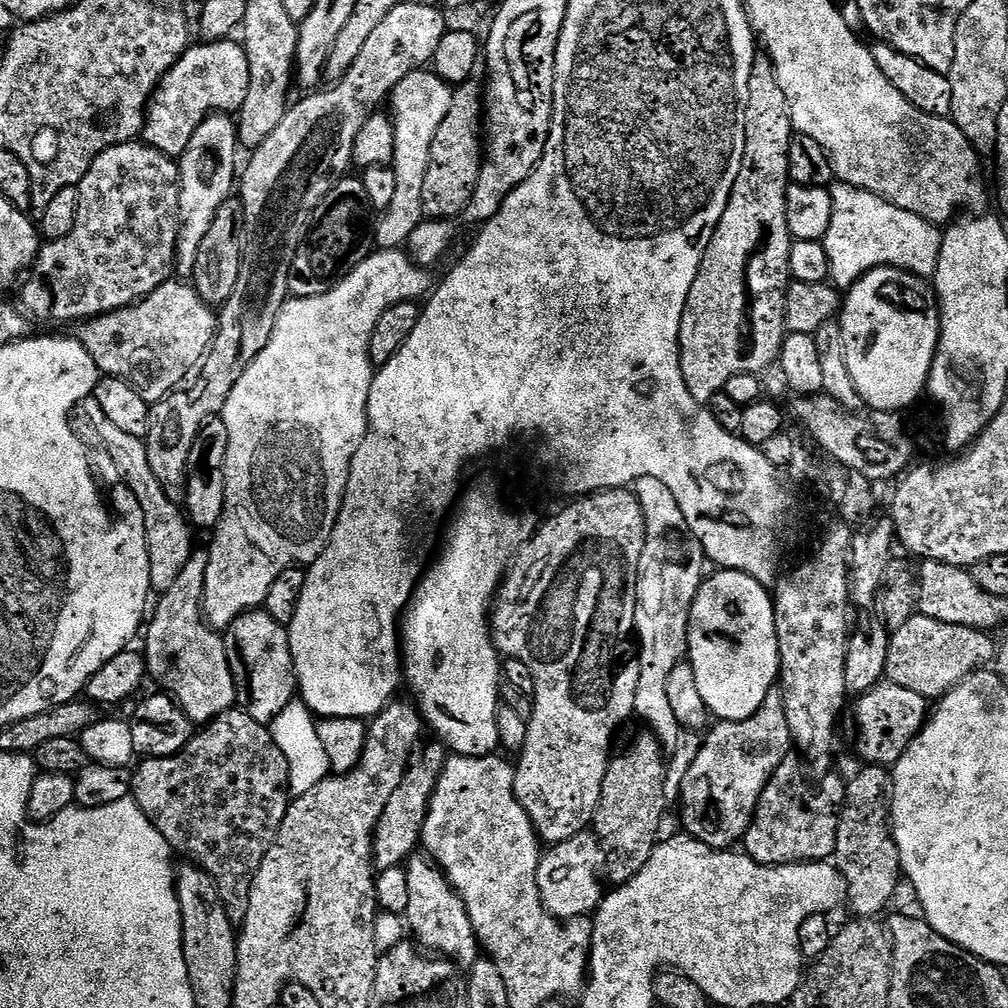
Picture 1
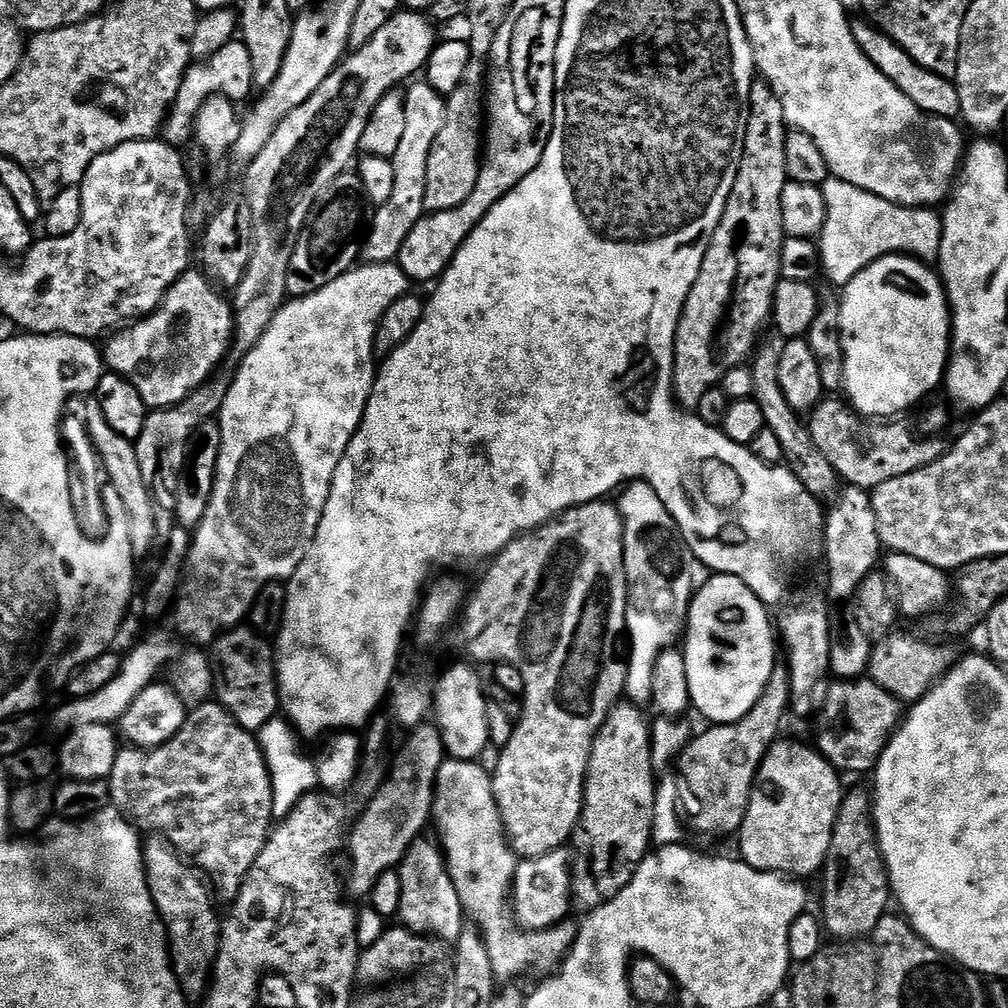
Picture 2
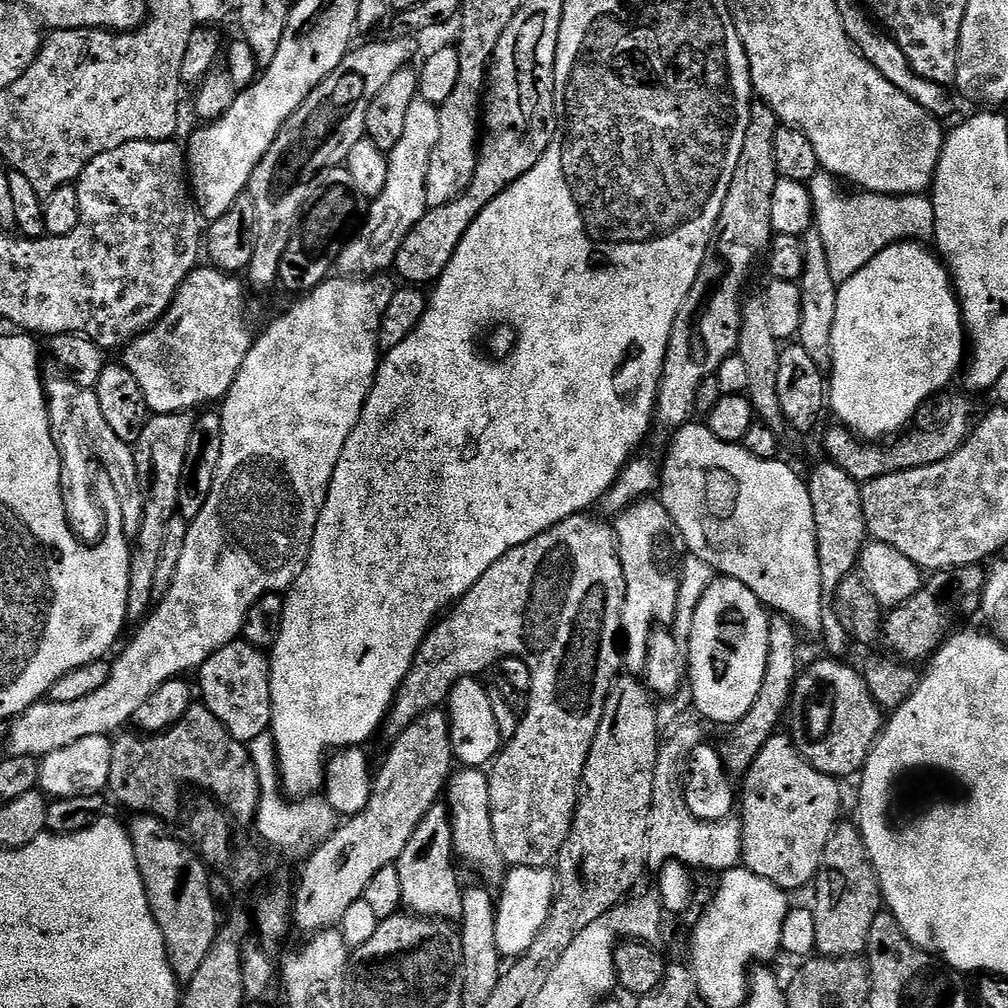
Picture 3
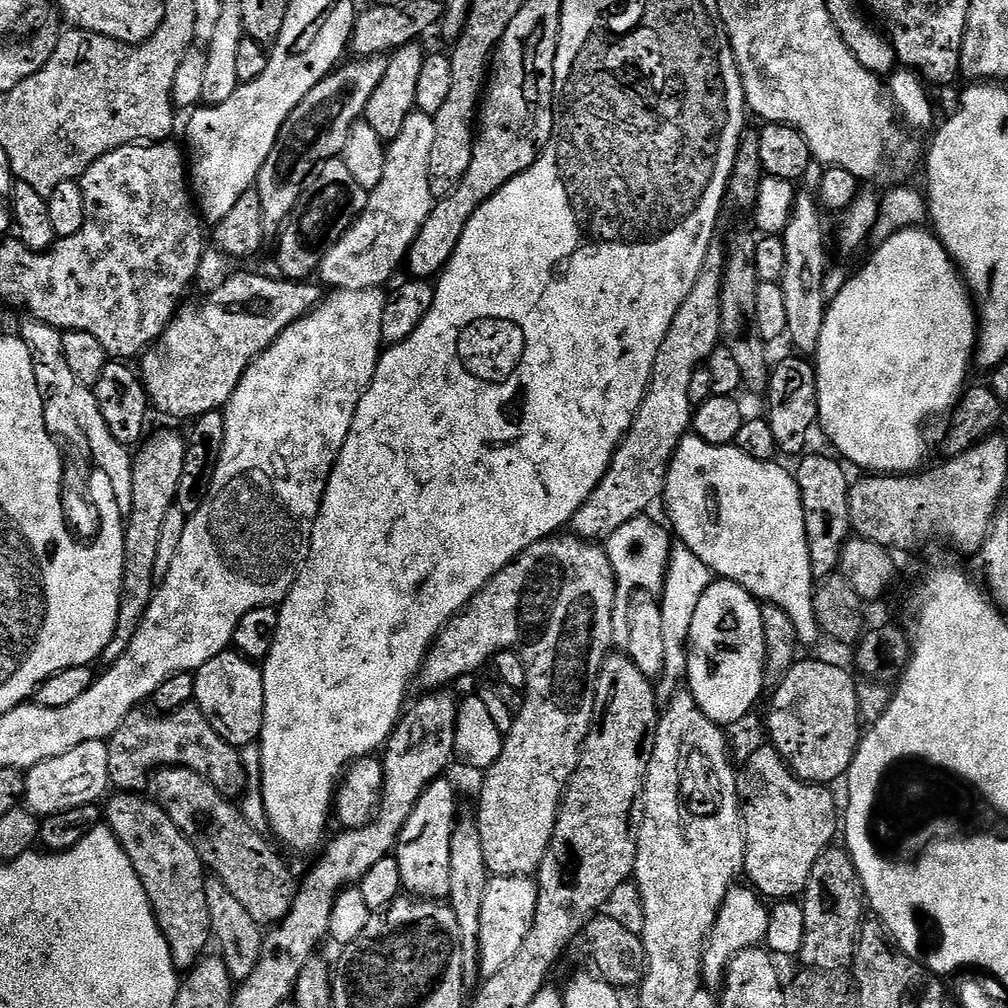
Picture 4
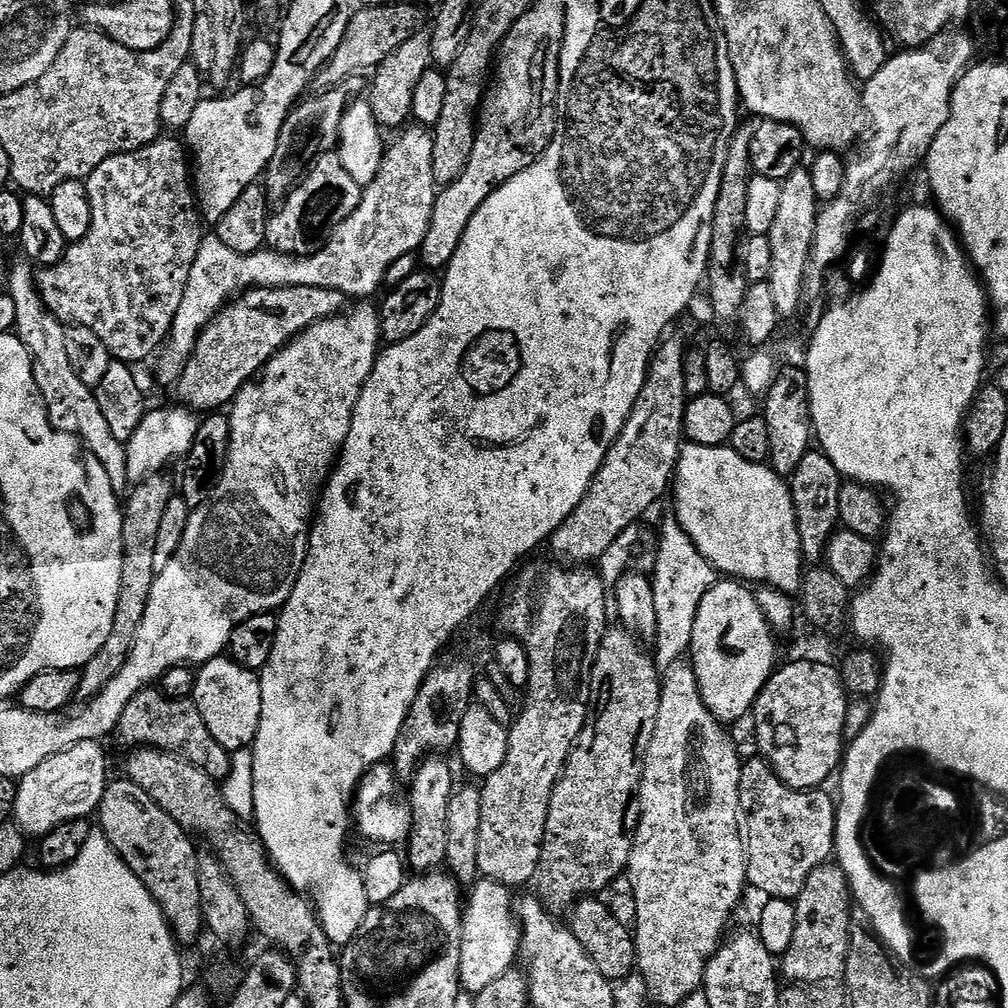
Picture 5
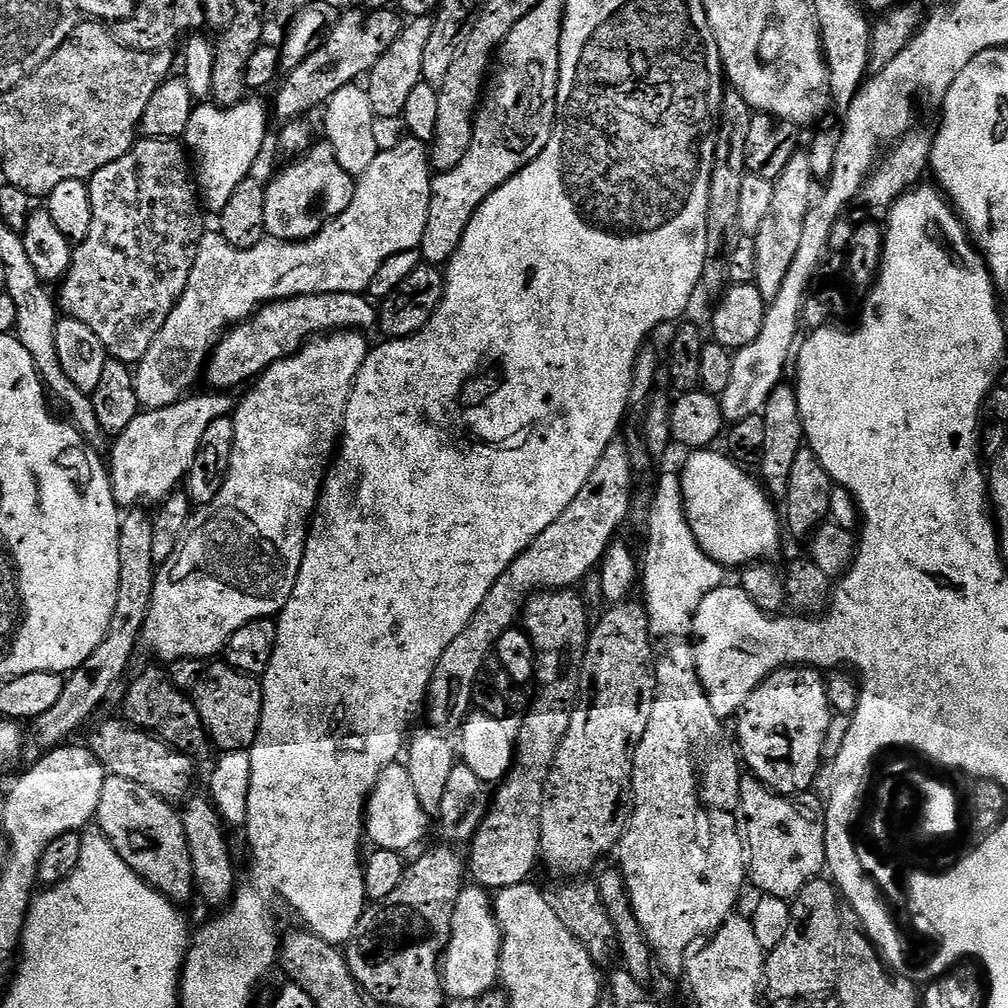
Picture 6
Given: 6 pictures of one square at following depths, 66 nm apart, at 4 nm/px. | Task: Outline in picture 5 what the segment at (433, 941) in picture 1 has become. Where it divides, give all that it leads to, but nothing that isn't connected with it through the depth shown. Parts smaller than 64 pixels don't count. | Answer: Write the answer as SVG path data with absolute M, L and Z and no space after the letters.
M439 755L430 756L410 777L412 793L409 791L406 799L412 807L412 832L406 841L406 864L416 874L439 869L446 861L446 817L458 781L452 777L452 768L444 760L447 759Z

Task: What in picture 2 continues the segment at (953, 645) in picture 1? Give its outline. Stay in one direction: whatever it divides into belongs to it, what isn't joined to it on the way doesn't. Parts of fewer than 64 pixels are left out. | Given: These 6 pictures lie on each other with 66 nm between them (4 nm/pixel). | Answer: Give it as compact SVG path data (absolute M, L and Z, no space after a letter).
M891 633L873 647L868 672L871 679L888 693L894 694L903 703L915 704L931 692L941 677L957 663L958 655L952 647L940 645L943 643L930 644L898 633Z

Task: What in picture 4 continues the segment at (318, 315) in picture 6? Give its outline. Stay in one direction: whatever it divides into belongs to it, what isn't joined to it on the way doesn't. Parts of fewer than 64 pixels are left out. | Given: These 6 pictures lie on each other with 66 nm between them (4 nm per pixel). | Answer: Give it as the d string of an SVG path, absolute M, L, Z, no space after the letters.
M233 271L228 279L222 282L222 286L203 297L205 300L197 308L184 306L177 311L168 324L168 329L143 353L139 361L141 364L138 364L139 375L144 381L148 399L155 411L157 408L176 420L188 420L187 422L195 421L198 416L221 411L230 402L242 374L246 374L252 362L280 337L282 330L298 322L307 312L314 311L326 295L325 289L319 283L273 276Z

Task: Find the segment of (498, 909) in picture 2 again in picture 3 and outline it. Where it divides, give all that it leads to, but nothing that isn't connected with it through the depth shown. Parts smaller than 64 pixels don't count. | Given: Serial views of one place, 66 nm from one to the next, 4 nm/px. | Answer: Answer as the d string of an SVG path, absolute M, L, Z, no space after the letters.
M461 767L453 771L446 789L446 804L452 817L452 846L455 855L461 861L469 860L474 867L480 868L482 875L499 881L506 865L494 842L492 807L488 797L488 776L475 768Z

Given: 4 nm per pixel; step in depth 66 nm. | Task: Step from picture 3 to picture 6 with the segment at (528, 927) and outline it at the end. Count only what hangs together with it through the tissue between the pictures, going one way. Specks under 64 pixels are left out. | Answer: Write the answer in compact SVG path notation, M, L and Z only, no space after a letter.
M466 886L454 906L452 933L440 965L445 997L475 1002L497 987L500 975L500 928L496 925L494 900L479 886Z

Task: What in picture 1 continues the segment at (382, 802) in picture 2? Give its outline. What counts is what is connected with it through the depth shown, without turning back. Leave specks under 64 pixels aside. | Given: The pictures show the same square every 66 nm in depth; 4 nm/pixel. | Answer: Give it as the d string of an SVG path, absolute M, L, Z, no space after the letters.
M436 743L430 745L428 749L427 747L423 749L424 768L409 767L398 790L394 790L390 802L386 802L386 810L382 810L382 818L378 822L376 836L372 840L372 854L377 869L401 867L408 857L417 851L421 843L420 835L424 829L428 807L446 759L445 745Z

